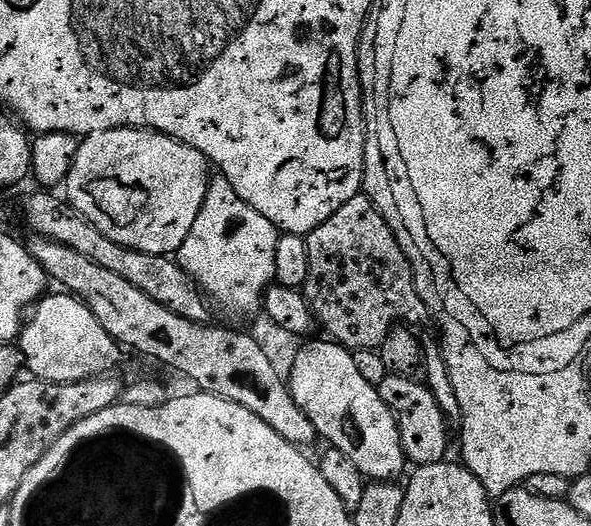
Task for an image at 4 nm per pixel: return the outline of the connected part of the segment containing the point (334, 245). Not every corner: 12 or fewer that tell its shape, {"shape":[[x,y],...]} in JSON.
{"shape":[[369,196],[306,238],[328,338],[378,349],[427,304]]}

